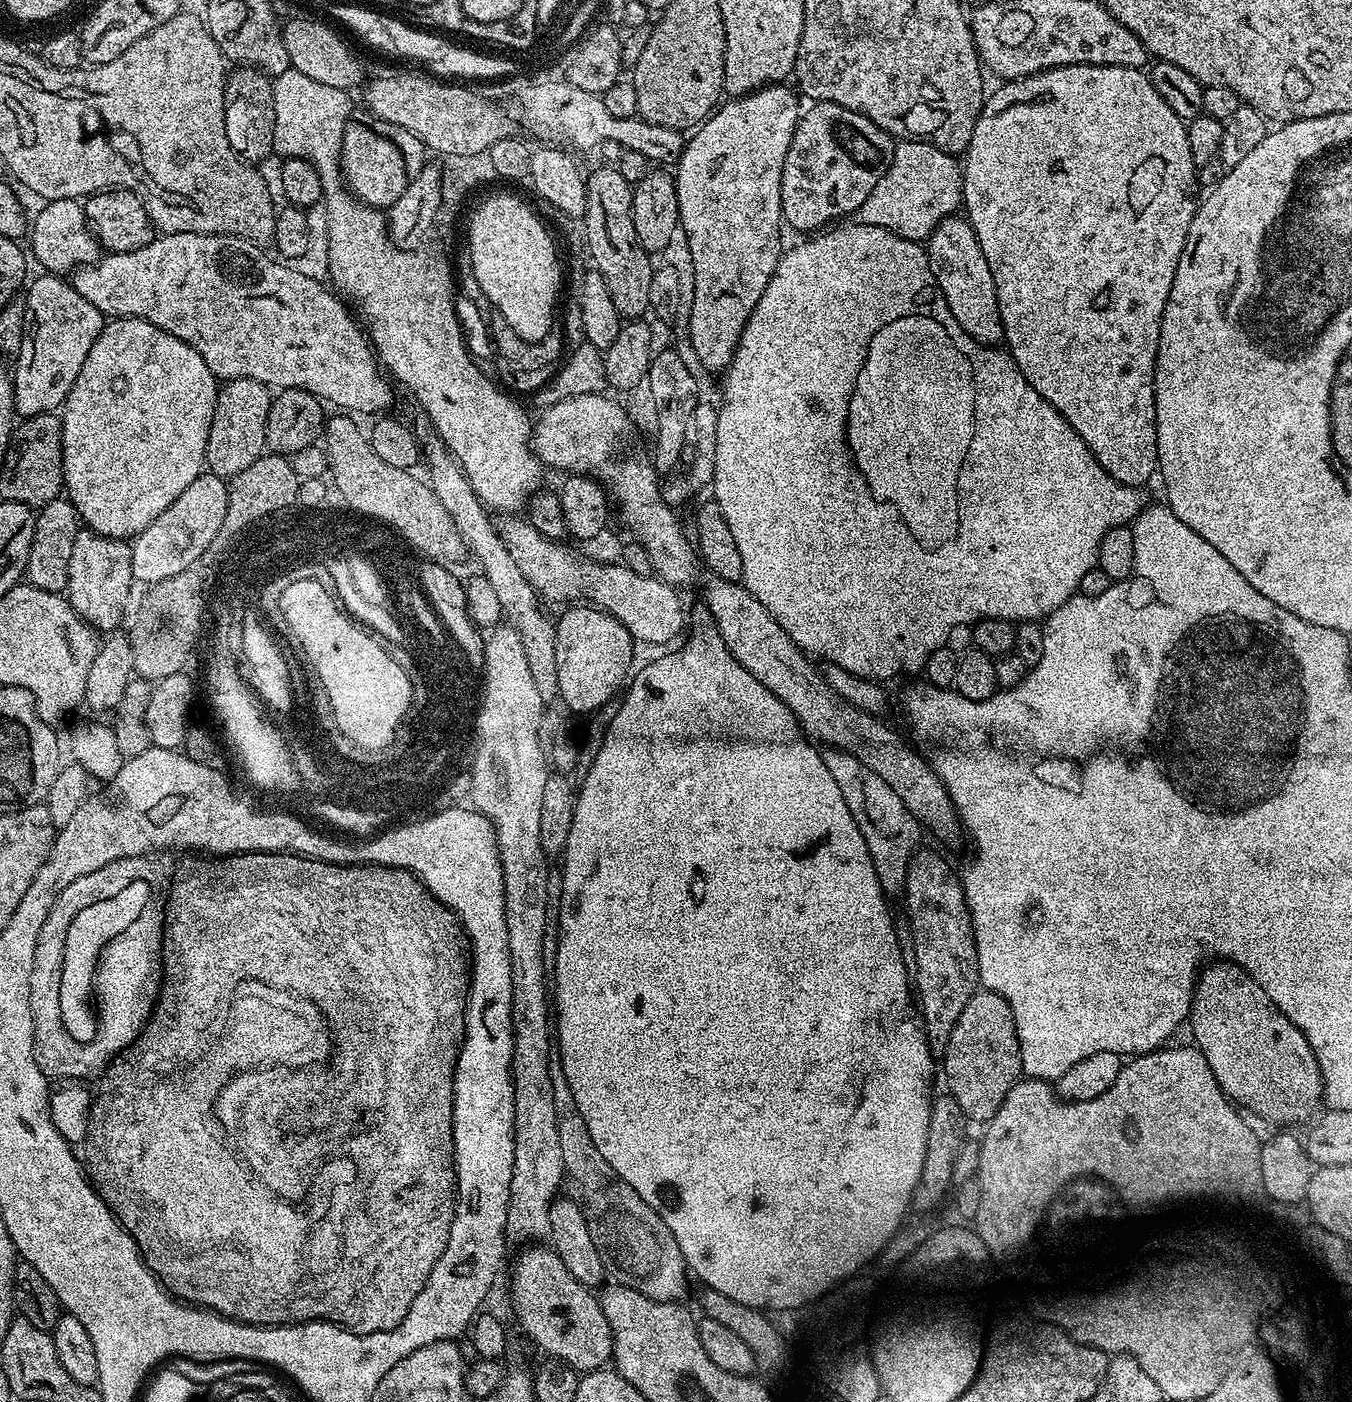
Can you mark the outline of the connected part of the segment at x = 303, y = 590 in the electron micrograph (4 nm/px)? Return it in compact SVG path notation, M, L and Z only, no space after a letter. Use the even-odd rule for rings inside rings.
M312 581L294 582L284 593L283 607L288 619L282 624L291 636L303 640L308 656L328 686L341 727L361 744L380 747L391 739L393 725L404 712L407 680L396 668L392 653L360 630L337 604L326 586Z

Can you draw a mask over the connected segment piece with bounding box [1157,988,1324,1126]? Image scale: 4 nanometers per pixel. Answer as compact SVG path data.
M1236 990L1236 992L1210 992L1210 1006L1191 1006L1189 1017L1183 1024L1174 1026L1170 1038L1160 1042L1157 1051L1188 1050L1202 1052L1210 1070L1214 1070L1219 1088L1233 1103L1250 1108L1256 1115L1276 1126L1300 1124L1310 1117L1324 1095L1324 1084L1317 1056L1309 1046L1309 1040L1272 1003L1266 990Z

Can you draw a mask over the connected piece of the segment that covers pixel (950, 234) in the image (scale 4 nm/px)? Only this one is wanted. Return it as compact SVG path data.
M950 215L938 222L936 229L926 239L926 251L930 270L945 296L992 296L994 274L990 274L990 262L986 262L986 254L982 254L981 238L974 234L972 223L963 215Z

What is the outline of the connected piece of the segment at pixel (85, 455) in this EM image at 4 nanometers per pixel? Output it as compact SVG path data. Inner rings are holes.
M122 316L119 318L112 318L104 325L104 329L98 334L98 338L94 342L94 346L90 346L90 354L86 354L86 358L82 362L82 370L77 379L77 384L70 390L69 396L62 400L68 408L68 448L72 448L72 444L76 444L76 448L80 448L80 444L84 444L84 452L68 452L68 477L64 479L64 488L66 489L67 499L76 496L76 500L80 500L80 492L84 492L84 504L133 504L137 510L141 510L145 505L152 505L152 494L146 496L146 486L150 484L148 480L152 480L156 474L154 470L158 470L158 456L148 456L148 452L136 454L136 456L128 456L126 451L126 458L121 463L117 463L116 467L112 467L110 474L103 476L101 483L93 486L92 484L92 448L110 448L110 424L176 424L176 434L174 438L182 438L182 464L172 464L172 488L162 488L162 506L170 506L176 498L188 486L194 482L195 478L203 473L206 466L204 454L206 450L206 440L209 437L210 422L214 422L214 409L212 405L217 400L219 388L212 388L218 382L217 373L211 372L206 367L206 362L202 358L202 354L198 354L198 350L194 350L186 342L182 342L178 337L172 333L167 333L166 330L159 329L158 326L152 325L150 322L142 318L134 318L133 316Z

